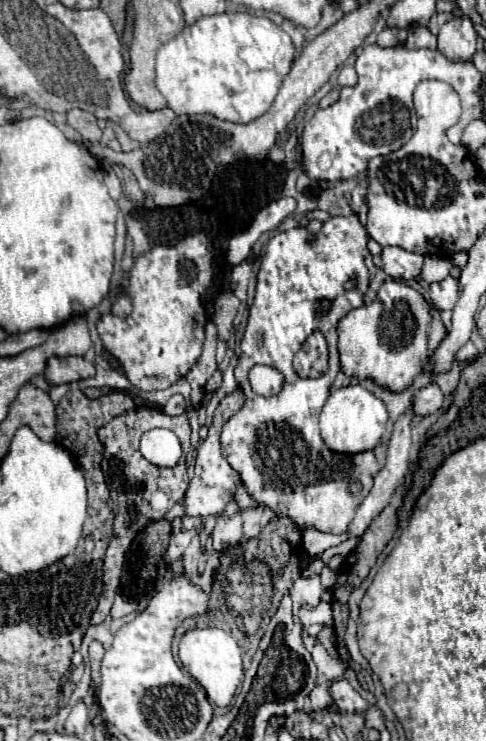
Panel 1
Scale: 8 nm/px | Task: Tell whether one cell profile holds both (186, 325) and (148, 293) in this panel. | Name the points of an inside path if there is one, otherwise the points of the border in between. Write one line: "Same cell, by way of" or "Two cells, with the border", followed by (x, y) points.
Same cell, by way of (165, 312)

